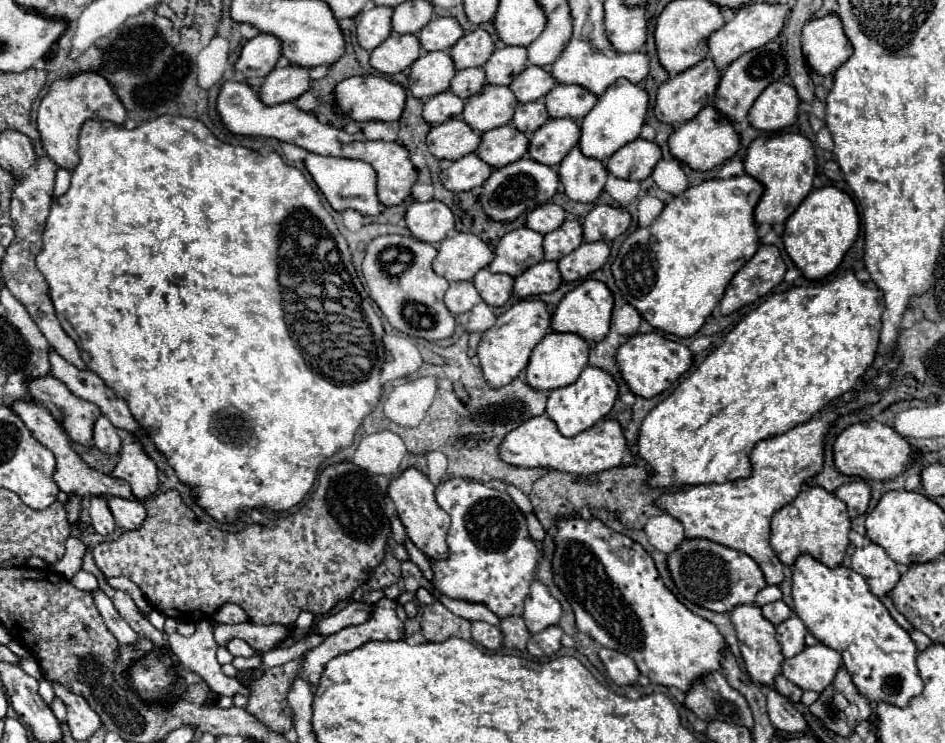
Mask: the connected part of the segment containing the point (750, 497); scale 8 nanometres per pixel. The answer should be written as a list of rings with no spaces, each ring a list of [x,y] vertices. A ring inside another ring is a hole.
[[[890,358],[880,368],[878,376],[874,376],[870,382],[860,384],[860,388],[856,390],[856,394],[846,406],[834,412],[824,412],[818,420],[796,426],[786,434],[758,442],[750,452],[752,474],[748,478],[740,478],[740,480],[724,482],[724,484],[688,486],[678,492],[664,492],[656,500],[656,506],[684,524],[686,538],[706,538],[722,546],[746,552],[762,568],[768,584],[780,584],[784,580],[784,574],[780,568],[780,560],[770,546],[772,516],[798,496],[798,492],[802,490],[808,478],[812,478],[814,474],[822,470],[822,452],[824,452],[822,436],[826,434],[830,424],[836,420],[836,416],[858,410],[870,402],[876,402],[878,392],[872,392],[872,390],[886,388],[892,380],[890,372],[896,370],[896,366],[898,366],[896,358]]]

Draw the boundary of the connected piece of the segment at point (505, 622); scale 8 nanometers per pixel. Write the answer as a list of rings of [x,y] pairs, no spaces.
[[[508,616],[500,620],[500,630],[504,634],[504,646],[508,648],[526,648],[526,640],[530,638],[530,632],[520,616]]]

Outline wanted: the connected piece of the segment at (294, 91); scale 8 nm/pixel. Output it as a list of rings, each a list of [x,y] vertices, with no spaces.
[[[294,64],[286,68],[274,68],[260,88],[260,98],[268,106],[290,102],[302,96],[310,88],[310,82],[312,80],[308,68]]]

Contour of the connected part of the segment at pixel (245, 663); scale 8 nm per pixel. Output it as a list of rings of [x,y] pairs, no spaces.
[[[250,656],[250,658],[234,658],[234,662],[232,662],[238,670],[258,670],[258,672],[262,672],[264,668],[262,668],[262,656]]]

